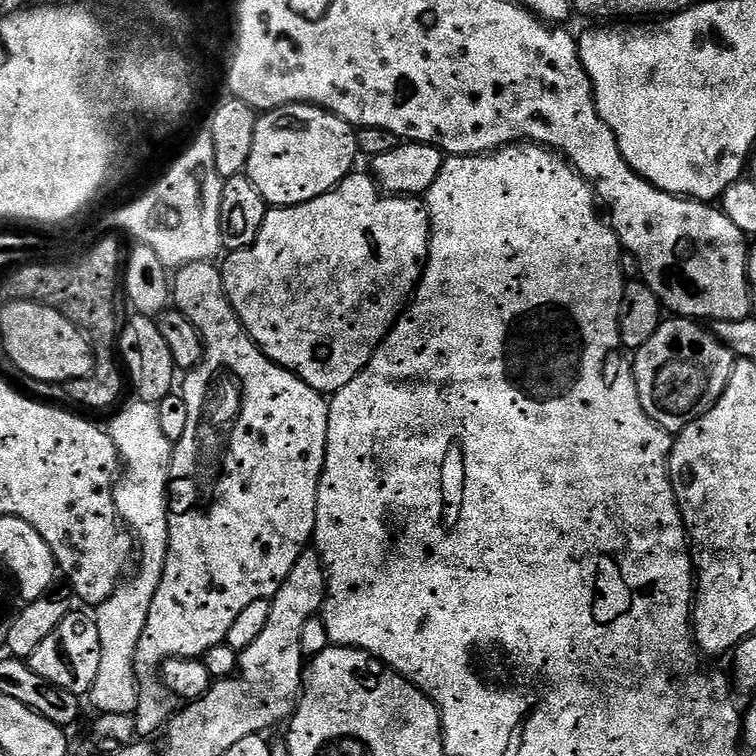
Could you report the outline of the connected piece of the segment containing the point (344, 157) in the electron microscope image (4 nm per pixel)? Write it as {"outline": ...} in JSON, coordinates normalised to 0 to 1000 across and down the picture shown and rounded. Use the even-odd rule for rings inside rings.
{"outline":[[[374,138],[372,143],[353,144],[339,160],[336,194],[331,197],[325,230],[331,241],[336,241],[341,257],[347,257],[349,266],[361,275],[410,267],[410,262],[431,257],[466,231],[474,213],[471,177],[472,171],[467,165],[419,138]]]}

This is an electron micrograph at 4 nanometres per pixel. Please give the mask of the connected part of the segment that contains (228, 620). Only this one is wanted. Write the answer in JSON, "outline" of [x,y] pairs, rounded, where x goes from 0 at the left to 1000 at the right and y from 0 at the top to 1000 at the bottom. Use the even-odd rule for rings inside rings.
{"outline":[[[259,347],[239,352],[234,356],[230,369],[225,376],[225,397],[230,403],[231,411],[235,411],[249,422],[254,430],[262,437],[262,442],[270,450],[270,472],[265,476],[265,483],[255,487],[253,492],[242,499],[243,513],[241,521],[246,526],[246,537],[251,541],[249,544],[249,561],[246,570],[241,574],[241,579],[231,587],[228,595],[228,620],[225,622],[225,635],[222,636],[222,700],[225,701],[225,717],[222,718],[222,731],[220,733],[220,754],[214,754],[214,775],[209,775],[209,786],[204,786],[204,796],[198,796],[198,817],[193,817],[193,833],[188,833],[188,844],[183,844],[183,860],[180,861],[180,897],[183,901],[183,911],[185,915],[185,927],[177,943],[177,954],[180,952],[180,963],[187,968],[187,975],[201,976],[206,967],[216,964],[222,954],[230,946],[230,922],[226,915],[217,907],[217,901],[209,893],[216,885],[221,873],[228,873],[233,868],[241,870],[269,870],[269,868],[278,861],[283,854],[298,851],[304,839],[304,828],[310,828],[310,817],[315,817],[315,812],[320,812],[320,807],[325,802],[331,802],[331,796],[341,796],[343,794],[358,794],[361,788],[368,786],[368,780],[373,775],[373,770],[378,770],[378,765],[384,765],[384,754],[389,754],[389,743],[394,743],[397,734],[409,729],[410,721],[414,718],[418,708],[418,665],[421,664],[421,643],[423,642],[423,628],[429,624],[429,607],[431,606],[431,569],[434,567],[434,529],[421,516],[415,516],[405,505],[399,505],[399,500],[394,500],[390,492],[380,492],[373,484],[368,484],[357,472],[348,466],[331,447],[331,442],[320,431],[320,426],[315,421],[315,415],[304,405],[302,390],[296,382],[296,369],[291,360],[291,354],[280,347]]]}

